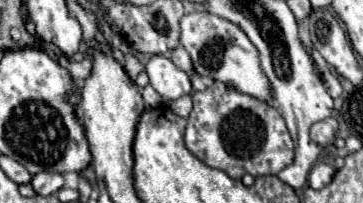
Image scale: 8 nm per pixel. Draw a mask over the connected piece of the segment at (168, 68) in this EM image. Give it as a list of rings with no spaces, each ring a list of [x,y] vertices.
[[[153,56],[147,62],[145,72],[149,74],[149,82],[161,94],[163,102],[171,102],[171,100],[177,100],[181,96],[193,94],[191,76],[187,72],[179,70],[165,56]]]

